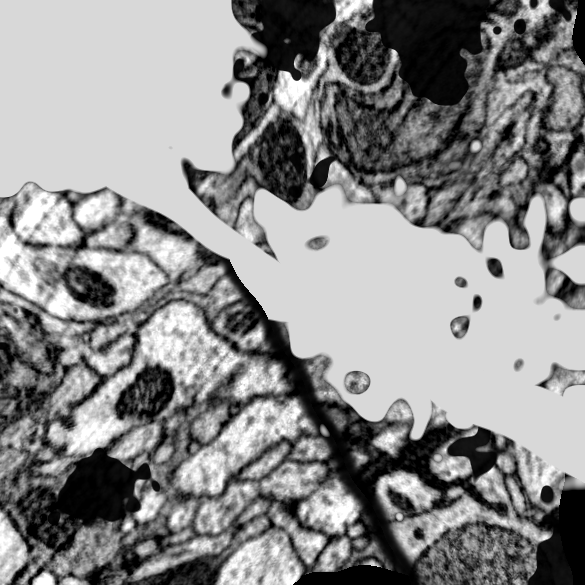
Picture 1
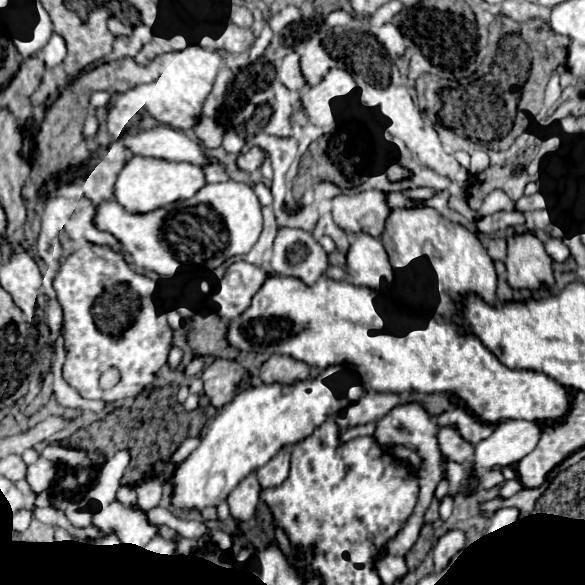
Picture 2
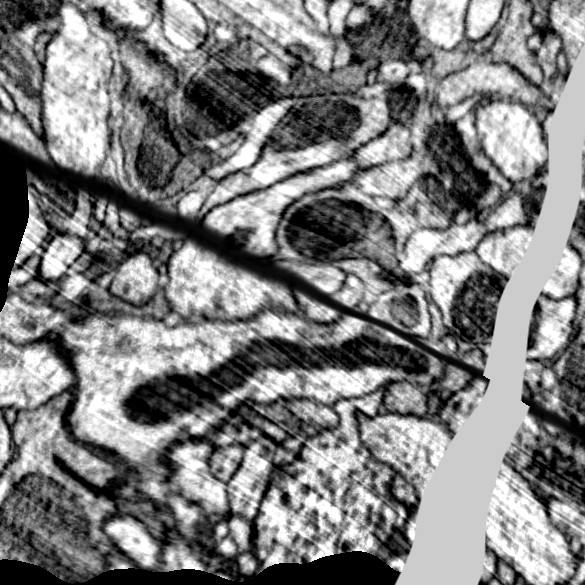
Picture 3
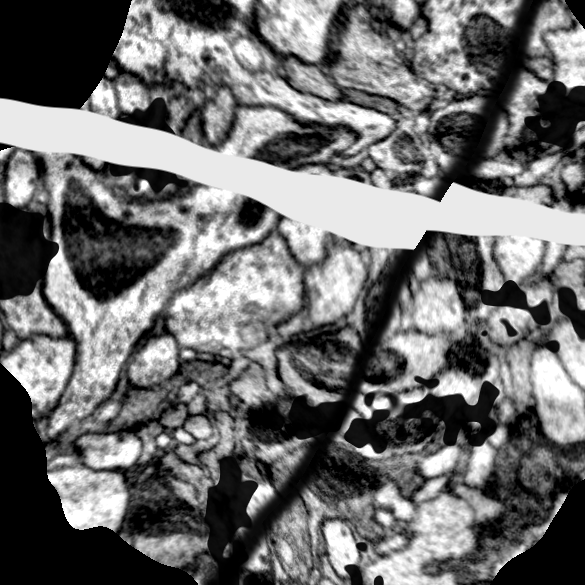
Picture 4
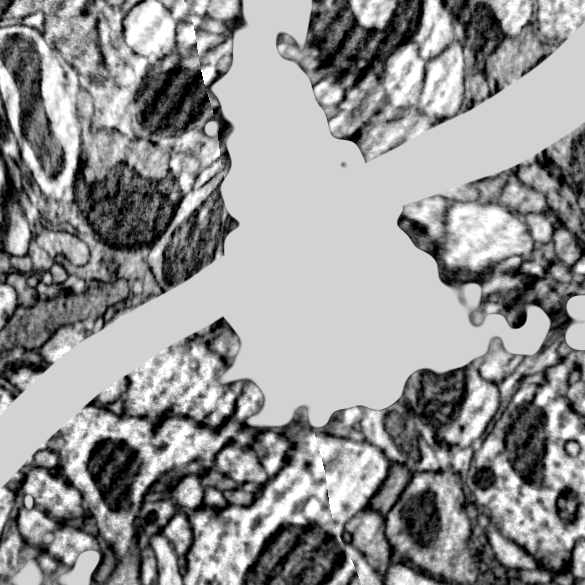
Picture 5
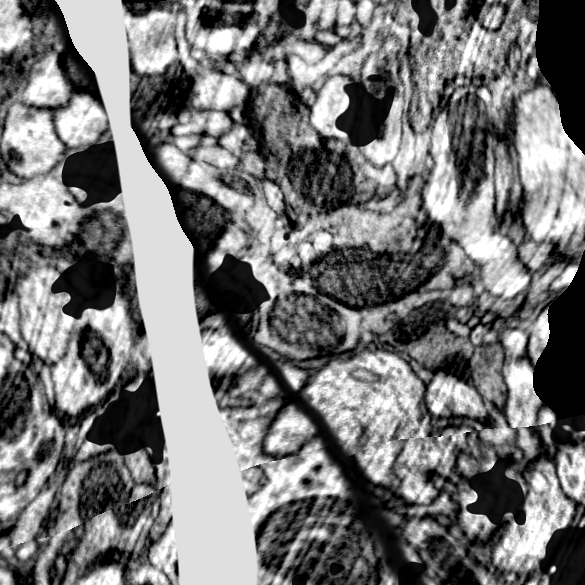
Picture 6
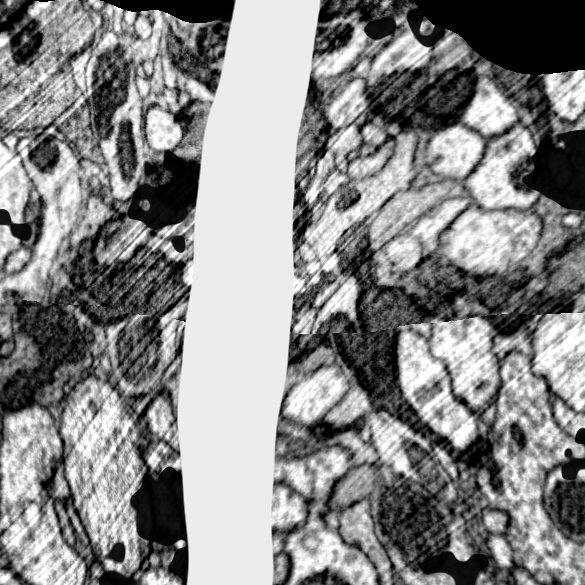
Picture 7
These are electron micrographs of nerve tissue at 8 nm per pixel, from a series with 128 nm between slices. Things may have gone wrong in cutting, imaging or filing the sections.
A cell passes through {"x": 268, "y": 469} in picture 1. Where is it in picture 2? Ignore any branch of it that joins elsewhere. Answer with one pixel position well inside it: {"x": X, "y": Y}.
{"x": 373, "y": 406}

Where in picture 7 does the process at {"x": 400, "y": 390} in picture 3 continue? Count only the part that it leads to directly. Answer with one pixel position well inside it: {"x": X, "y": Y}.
{"x": 355, "y": 526}

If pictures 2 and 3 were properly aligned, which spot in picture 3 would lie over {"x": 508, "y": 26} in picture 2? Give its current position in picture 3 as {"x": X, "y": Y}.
{"x": 162, "y": 71}

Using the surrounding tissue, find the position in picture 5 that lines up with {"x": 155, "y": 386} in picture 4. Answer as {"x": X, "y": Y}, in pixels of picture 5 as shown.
{"x": 66, "y": 324}

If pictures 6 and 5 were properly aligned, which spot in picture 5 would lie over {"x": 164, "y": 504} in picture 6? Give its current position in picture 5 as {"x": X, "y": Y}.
{"x": 372, "y": 542}

